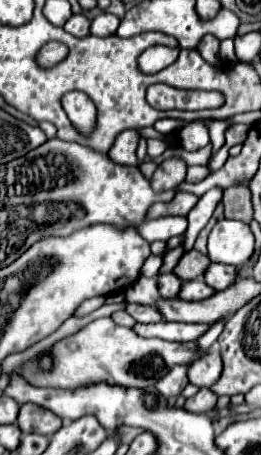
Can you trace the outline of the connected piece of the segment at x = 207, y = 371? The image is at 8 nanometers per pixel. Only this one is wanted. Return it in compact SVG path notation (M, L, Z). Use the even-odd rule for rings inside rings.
M212 347L206 353L206 357L200 357L198 361L194 361L194 365L190 365L188 379L196 387L212 387L218 381L220 373L222 373L220 349L218 347Z

